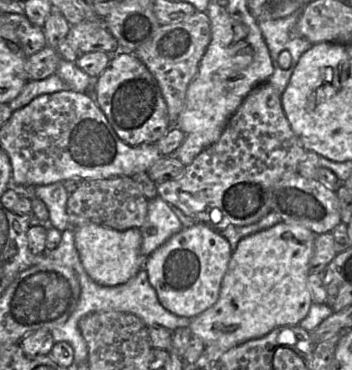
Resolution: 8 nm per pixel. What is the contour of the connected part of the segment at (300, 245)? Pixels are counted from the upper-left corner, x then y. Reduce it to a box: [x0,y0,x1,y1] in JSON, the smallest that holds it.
[189,221,316,349]

